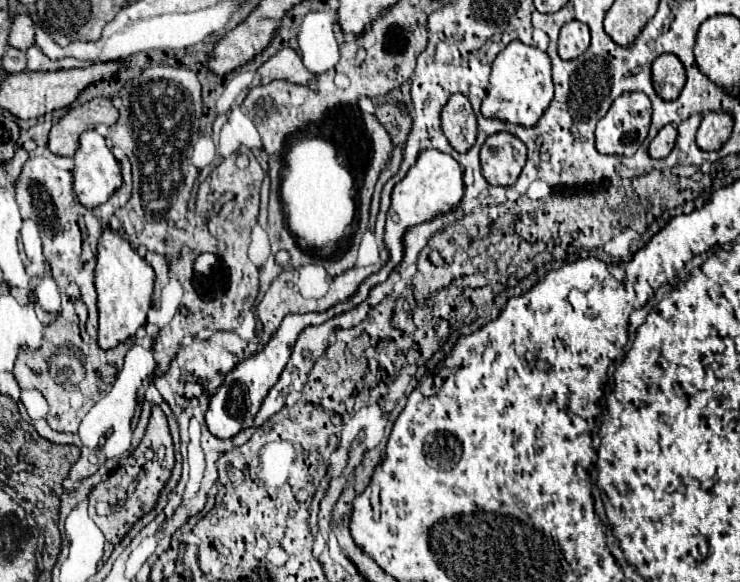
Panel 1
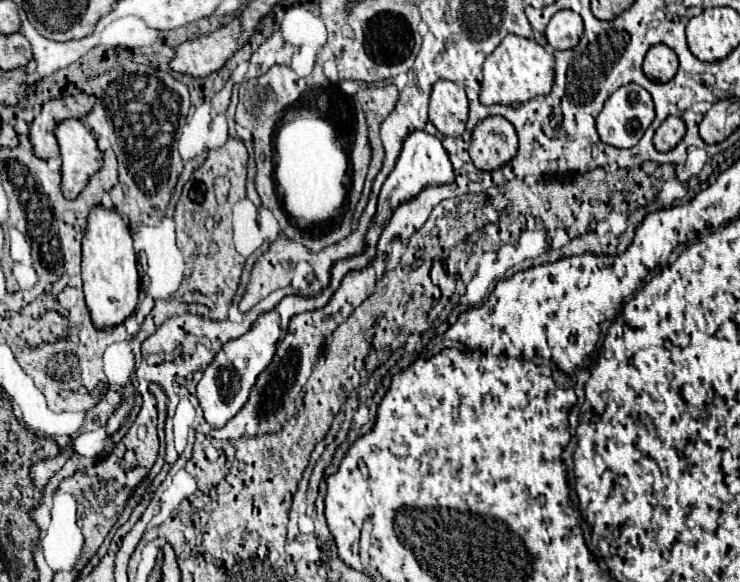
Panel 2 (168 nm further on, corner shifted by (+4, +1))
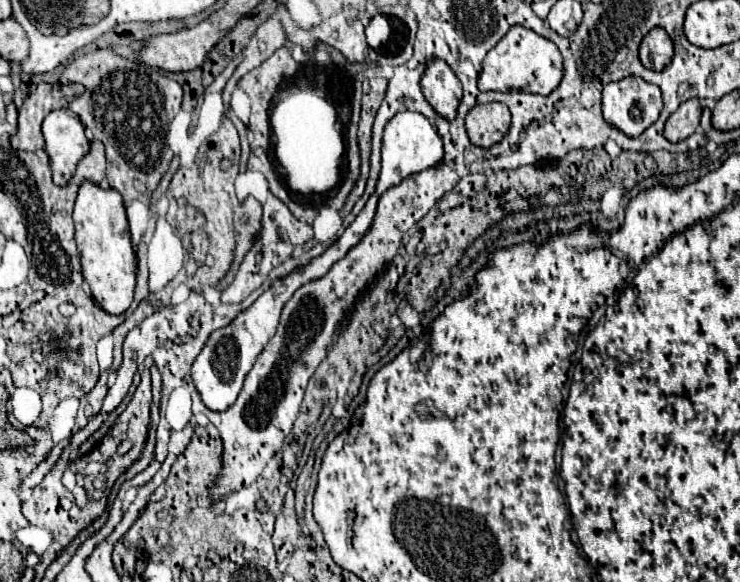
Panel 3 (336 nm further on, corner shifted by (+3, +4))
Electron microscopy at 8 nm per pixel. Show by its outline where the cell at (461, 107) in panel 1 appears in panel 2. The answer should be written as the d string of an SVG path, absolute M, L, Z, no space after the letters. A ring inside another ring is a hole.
M437 81L433 85L429 119L445 137L461 137L465 133L469 101L465 89L453 81Z

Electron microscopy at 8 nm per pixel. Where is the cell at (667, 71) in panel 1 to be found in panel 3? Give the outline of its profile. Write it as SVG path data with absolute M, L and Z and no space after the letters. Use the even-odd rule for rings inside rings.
M652 28L640 42L640 62L650 70L662 70L674 56L672 40L664 28Z

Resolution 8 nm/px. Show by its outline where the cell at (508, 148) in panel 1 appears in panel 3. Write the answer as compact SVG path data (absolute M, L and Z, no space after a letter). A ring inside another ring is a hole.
M502 102L476 104L466 114L466 132L472 144L488 148L506 136L510 128L510 110Z

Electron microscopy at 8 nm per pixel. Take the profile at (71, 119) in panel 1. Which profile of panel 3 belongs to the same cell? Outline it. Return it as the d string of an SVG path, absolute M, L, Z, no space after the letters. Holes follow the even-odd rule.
M38 84L36 90L24 100L18 112L18 130L10 136L14 150L40 150L44 148L40 124L44 116L52 110L68 106L70 96L62 96L62 86L58 84Z

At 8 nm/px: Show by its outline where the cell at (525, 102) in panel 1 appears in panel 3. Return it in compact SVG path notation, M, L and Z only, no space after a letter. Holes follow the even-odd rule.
M516 24L486 54L486 58L482 62L478 88L482 92L488 92L488 90L498 90L498 92L522 90L522 92L546 96L558 88L562 76L564 76L564 66L562 66L562 56L560 56L560 50L556 48L556 44L546 40L544 36L536 34L534 30Z

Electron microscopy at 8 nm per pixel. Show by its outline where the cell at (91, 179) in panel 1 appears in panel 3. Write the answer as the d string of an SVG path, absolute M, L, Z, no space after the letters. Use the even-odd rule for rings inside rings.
M68 108L52 110L42 122L44 150L50 158L52 182L66 186L78 160L90 150L90 140L84 136L84 126Z

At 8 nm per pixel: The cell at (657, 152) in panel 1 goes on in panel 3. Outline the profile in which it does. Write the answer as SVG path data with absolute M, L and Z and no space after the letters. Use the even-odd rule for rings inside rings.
M690 98L690 100L682 102L680 108L668 118L664 136L670 142L680 142L680 140L686 140L688 136L692 136L700 126L702 108L704 108L704 104L700 98Z

